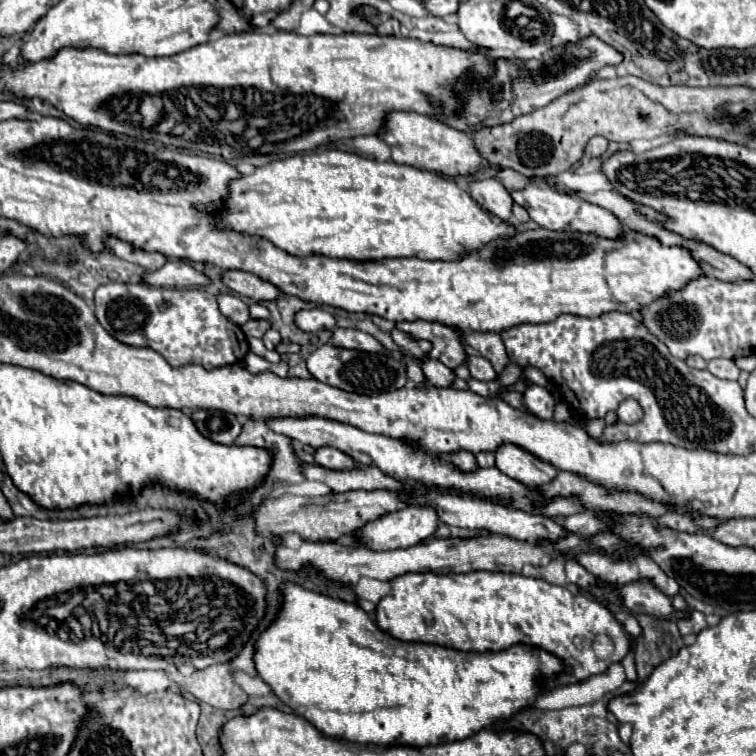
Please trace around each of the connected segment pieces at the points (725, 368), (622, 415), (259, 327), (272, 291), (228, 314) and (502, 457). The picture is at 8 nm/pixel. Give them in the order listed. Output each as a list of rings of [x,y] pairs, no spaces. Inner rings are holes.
[[[712,359],[708,361],[708,371],[720,379],[738,379],[740,369],[732,359]]]
[[[632,399],[624,401],[616,413],[618,413],[618,419],[620,419],[622,423],[628,423],[628,425],[638,423],[638,421],[642,419],[642,409],[640,409],[640,405],[638,405],[636,401],[632,401]]]
[[[250,319],[250,321],[242,327],[242,331],[244,331],[248,337],[262,337],[270,327],[272,327],[272,325],[270,325],[270,321],[266,321],[266,319]]]
[[[224,271],[222,283],[230,287],[232,291],[236,291],[238,295],[246,295],[256,301],[270,301],[282,295],[274,285],[258,279],[252,273],[244,273],[244,271]]]
[[[220,293],[218,295],[218,307],[226,319],[230,319],[236,325],[244,325],[250,319],[248,305],[234,293]]]
[[[502,445],[496,451],[496,467],[502,473],[508,473],[508,477],[516,477],[532,487],[550,483],[558,473],[552,465],[524,453],[524,449],[516,449],[516,445]]]

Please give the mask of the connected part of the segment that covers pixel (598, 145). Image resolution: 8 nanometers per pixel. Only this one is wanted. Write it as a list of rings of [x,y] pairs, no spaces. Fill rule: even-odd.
[[[592,137],[592,141],[588,143],[588,149],[586,149],[586,157],[588,159],[594,159],[594,157],[602,157],[608,149],[608,141],[604,141],[604,137]]]

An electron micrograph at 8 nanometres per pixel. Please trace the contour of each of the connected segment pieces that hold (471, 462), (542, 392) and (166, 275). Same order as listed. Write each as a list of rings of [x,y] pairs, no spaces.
[[[450,453],[444,457],[452,457],[452,461],[456,461],[456,465],[460,465],[460,469],[476,469],[476,459],[472,453]]]
[[[530,387],[524,391],[524,405],[530,413],[536,413],[536,417],[544,417],[544,419],[552,419],[554,417],[554,397],[546,387]]]
[[[168,261],[158,271],[144,273],[140,283],[150,287],[198,287],[208,283],[208,277],[182,261]]]

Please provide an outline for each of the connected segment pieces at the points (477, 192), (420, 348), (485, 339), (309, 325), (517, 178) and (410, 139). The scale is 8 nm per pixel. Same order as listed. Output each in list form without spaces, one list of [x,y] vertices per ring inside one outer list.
[[[474,179],[470,181],[468,189],[474,201],[478,201],[484,209],[502,221],[508,221],[512,217],[512,197],[496,179]]]
[[[398,329],[392,331],[392,339],[394,339],[396,345],[404,347],[404,349],[406,349],[414,359],[418,359],[418,361],[424,361],[426,355],[432,351],[430,341],[416,339],[416,337],[412,337],[412,335],[408,335],[408,333],[402,333],[402,331],[398,331]]]
[[[458,331],[458,333],[460,333],[460,341],[464,345],[470,345],[482,357],[486,357],[498,373],[510,363],[510,359],[506,357],[504,343],[500,341],[498,333],[482,333],[482,331],[468,331],[468,333]]]
[[[300,309],[294,313],[294,323],[300,331],[306,333],[316,333],[322,329],[334,329],[336,327],[336,319],[324,311],[324,309]]]
[[[494,167],[496,169],[496,179],[502,181],[502,185],[508,189],[508,191],[520,191],[524,189],[526,185],[532,183],[530,177],[524,177],[522,173],[514,171],[514,169],[506,169],[506,167]]]
[[[410,111],[386,113],[384,123],[378,131],[378,137],[384,143],[388,143],[392,161],[402,165],[412,165],[412,167],[442,173],[442,175],[472,175],[486,165],[476,145],[472,145],[472,137],[468,133],[452,129],[428,115],[410,113]]]

